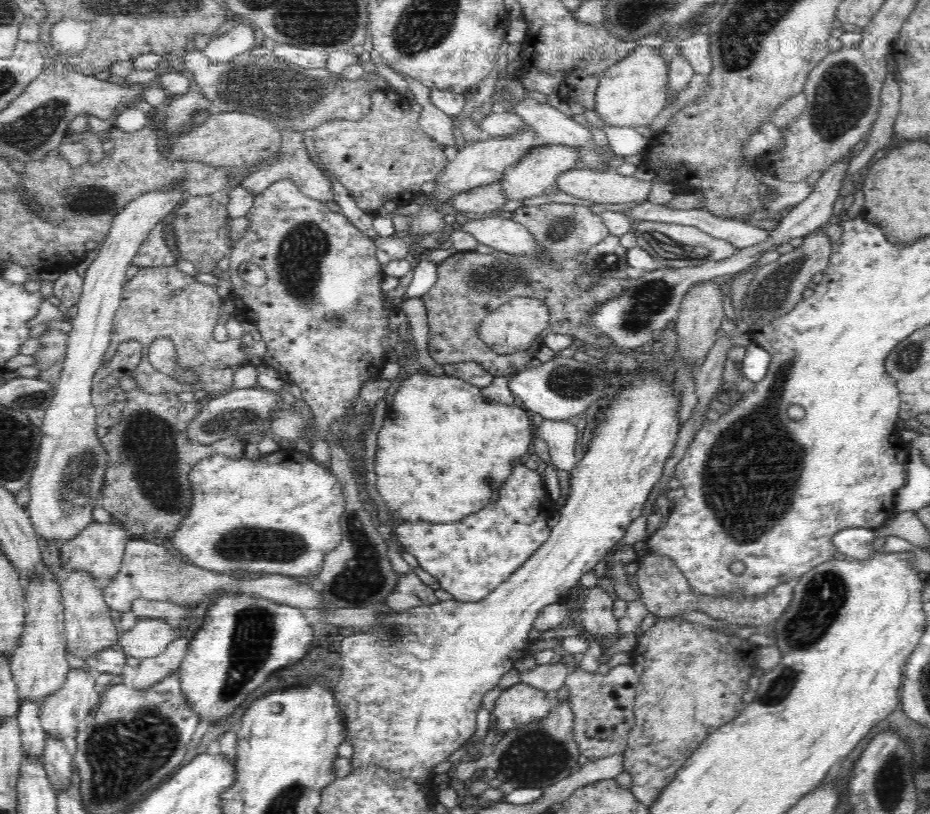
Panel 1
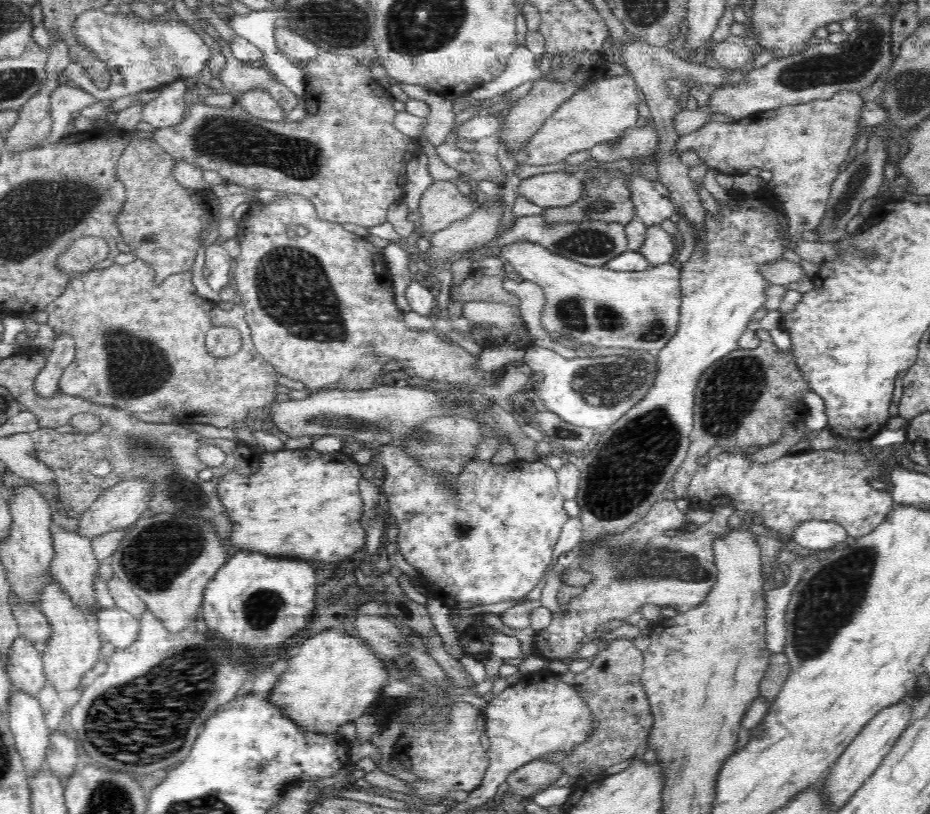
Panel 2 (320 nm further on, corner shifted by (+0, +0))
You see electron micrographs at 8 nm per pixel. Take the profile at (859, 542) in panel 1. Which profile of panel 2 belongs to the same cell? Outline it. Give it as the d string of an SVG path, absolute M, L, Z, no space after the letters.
M807 520L800 523L793 532L793 540L800 546L824 551L845 543L847 530L840 524L822 520Z

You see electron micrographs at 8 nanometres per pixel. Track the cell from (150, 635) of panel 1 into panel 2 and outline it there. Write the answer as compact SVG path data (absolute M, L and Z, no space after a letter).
M101 607L92 619L97 632L116 649L130 646L140 632L140 621L120 607Z

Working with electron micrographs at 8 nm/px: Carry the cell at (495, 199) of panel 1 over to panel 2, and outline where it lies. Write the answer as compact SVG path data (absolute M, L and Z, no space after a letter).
M446 180L433 181L422 194L417 210L420 220L416 232L422 235L434 234L467 218L475 210L476 205L470 196L461 194L454 183Z

